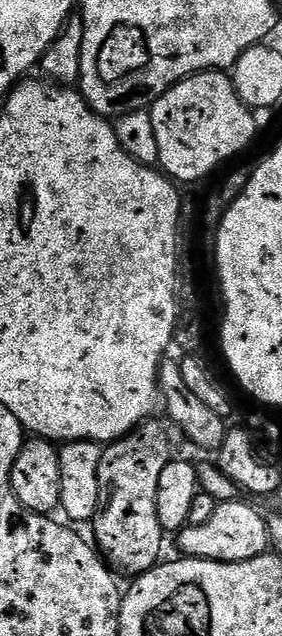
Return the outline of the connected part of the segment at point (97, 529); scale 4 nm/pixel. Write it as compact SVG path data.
M146 422L134 428L129 435L114 440L102 451L99 462L101 506L91 521L92 539L102 557L118 573L130 572L133 578L142 572L150 572L162 559L163 533L159 526L155 494L159 490L159 474L163 474L163 466L169 464L171 453L164 426L153 423Z

